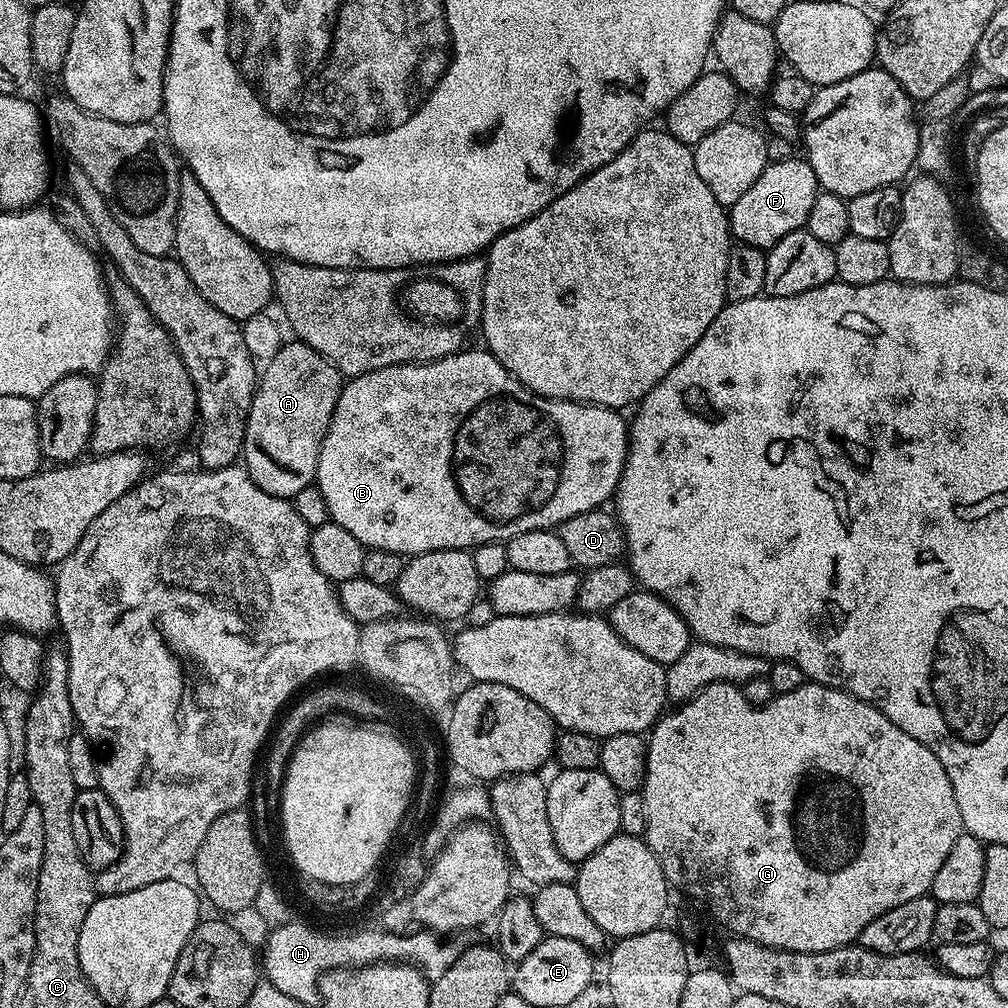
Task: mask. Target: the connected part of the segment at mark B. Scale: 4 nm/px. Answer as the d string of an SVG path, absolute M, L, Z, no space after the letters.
M480 346L470 348L423 364L395 364L370 370L361 376L351 377L341 387L318 454L314 483L324 499L329 521L342 526L342 530L350 530L350 534L354 534L365 549L390 550L405 558L447 548L471 550L486 542L499 544L510 541L530 530L555 529L562 522L574 518L574 514L595 512L615 497L628 457L629 421L623 420L617 409L603 408L600 404L576 404L572 400L547 400L545 396L536 396L530 389L516 383L516 379L491 352Z

